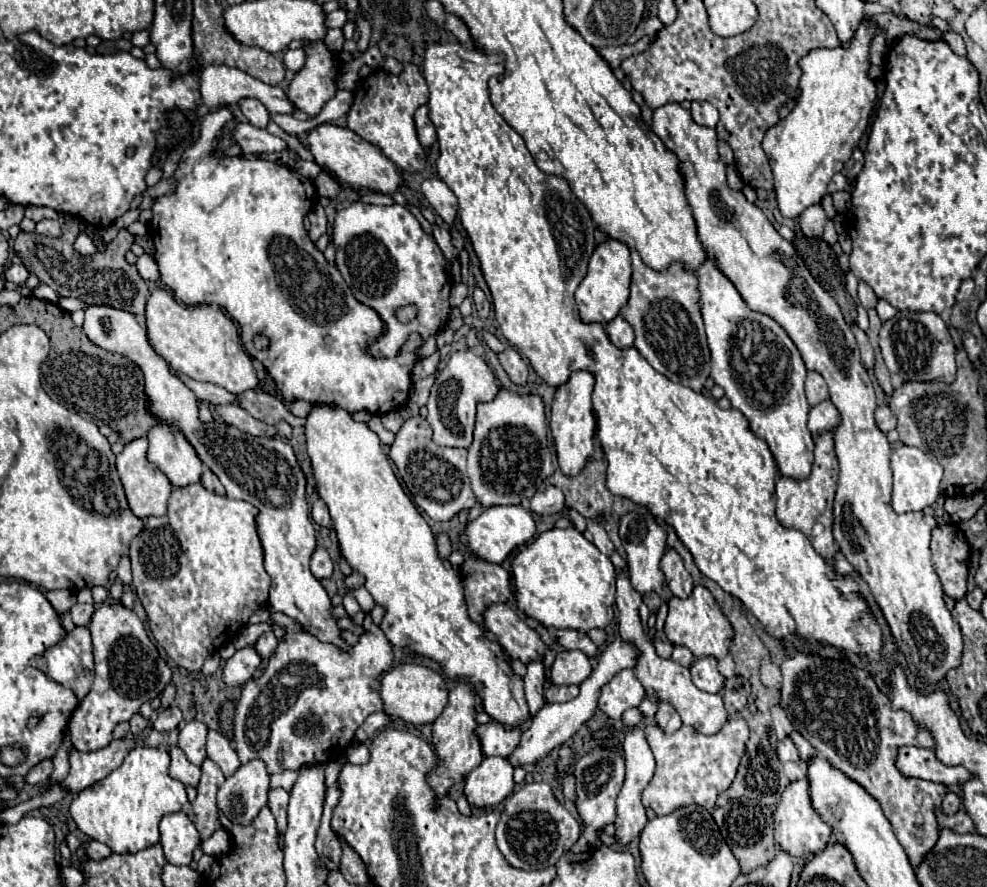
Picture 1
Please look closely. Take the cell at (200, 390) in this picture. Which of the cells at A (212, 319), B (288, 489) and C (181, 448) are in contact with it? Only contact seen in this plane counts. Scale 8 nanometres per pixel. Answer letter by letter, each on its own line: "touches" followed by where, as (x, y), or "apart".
A: touches (209, 382)
B: touches (187, 386)
C: apart

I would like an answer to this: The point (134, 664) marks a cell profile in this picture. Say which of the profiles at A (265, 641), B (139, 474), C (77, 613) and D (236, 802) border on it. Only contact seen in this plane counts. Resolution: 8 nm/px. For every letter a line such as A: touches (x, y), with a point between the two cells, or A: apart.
A: apart
B: apart
C: touches (90, 617)
D: apart

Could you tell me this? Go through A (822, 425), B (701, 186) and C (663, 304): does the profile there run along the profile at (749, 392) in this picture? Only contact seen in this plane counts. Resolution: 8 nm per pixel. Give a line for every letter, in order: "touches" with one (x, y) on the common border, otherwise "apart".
A: touches (807, 423)
B: touches (759, 311)
C: touches (703, 325)

